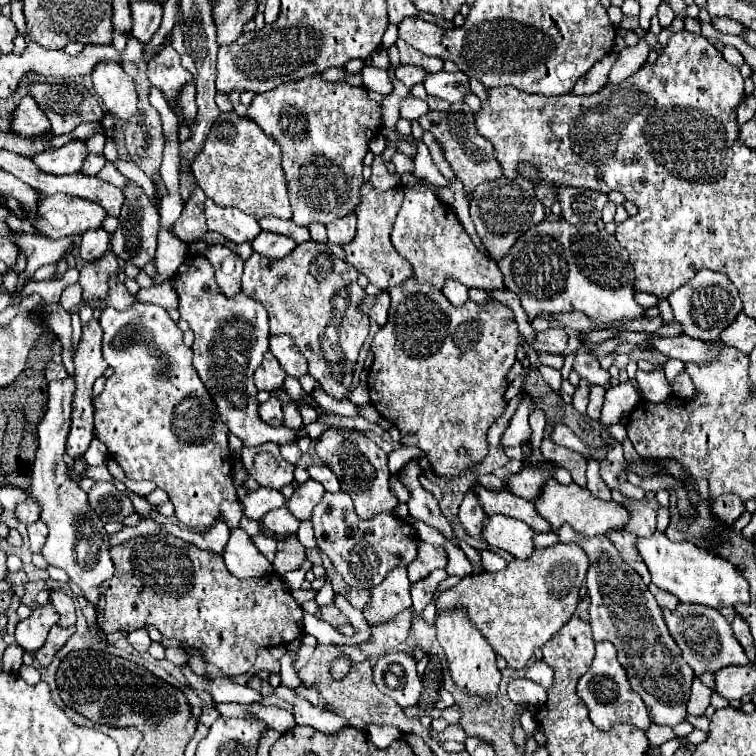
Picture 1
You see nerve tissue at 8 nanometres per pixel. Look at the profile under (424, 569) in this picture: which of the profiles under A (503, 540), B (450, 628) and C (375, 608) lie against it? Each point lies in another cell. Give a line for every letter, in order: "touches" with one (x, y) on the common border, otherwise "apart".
A: apart
B: apart
C: touches (407, 575)

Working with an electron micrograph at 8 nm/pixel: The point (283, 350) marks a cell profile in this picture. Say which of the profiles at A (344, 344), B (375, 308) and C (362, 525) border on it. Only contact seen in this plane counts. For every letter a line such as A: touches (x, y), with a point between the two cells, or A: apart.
A: touches (296, 347)
B: apart
C: apart

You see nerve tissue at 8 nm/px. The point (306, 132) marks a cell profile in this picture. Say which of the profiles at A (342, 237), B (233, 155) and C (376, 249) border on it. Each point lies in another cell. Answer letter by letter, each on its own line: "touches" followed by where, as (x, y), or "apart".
A: touches (340, 217)
B: touches (280, 161)
C: touches (360, 198)

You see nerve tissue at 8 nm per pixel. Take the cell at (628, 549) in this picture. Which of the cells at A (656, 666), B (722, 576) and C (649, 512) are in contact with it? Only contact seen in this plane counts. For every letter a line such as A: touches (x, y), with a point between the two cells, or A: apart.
A: touches (625, 560)
B: touches (643, 560)
C: touches (631, 533)

